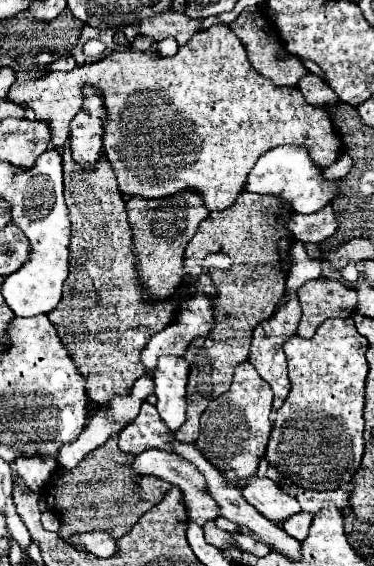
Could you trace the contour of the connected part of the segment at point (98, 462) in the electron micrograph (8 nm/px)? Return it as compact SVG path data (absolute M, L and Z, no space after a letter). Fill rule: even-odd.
M114 433L104 445L88 453L74 469L56 467L54 475L46 481L40 493L54 497L52 511L60 519L62 539L74 533L88 533L98 529L126 535L146 511L150 511L166 497L172 485L158 477L140 477L132 471L132 459L134 457L118 449L118 433Z

